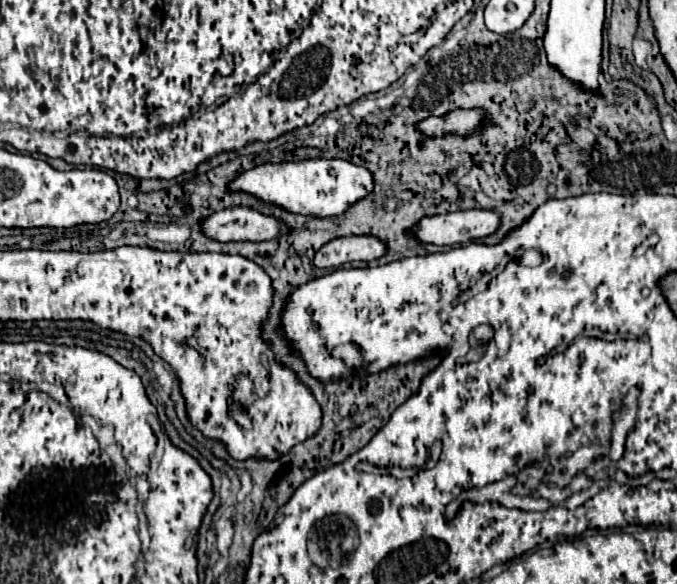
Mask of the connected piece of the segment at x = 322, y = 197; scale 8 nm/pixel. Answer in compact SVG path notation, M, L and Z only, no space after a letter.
M316 158L316 160L256 166L240 174L234 182L230 182L230 188L254 194L264 202L272 202L286 208L288 212L328 218L342 214L350 204L372 192L372 174L366 168L346 160Z

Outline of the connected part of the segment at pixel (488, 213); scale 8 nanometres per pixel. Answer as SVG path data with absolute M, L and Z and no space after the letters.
M462 210L446 216L424 216L410 228L410 234L422 244L452 246L468 244L496 232L500 216L492 210Z

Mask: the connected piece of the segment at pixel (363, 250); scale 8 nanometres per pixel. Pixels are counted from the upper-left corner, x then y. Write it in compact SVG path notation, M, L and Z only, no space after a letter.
M346 236L322 246L314 256L316 268L338 268L346 262L370 262L384 254L384 244L374 236Z

